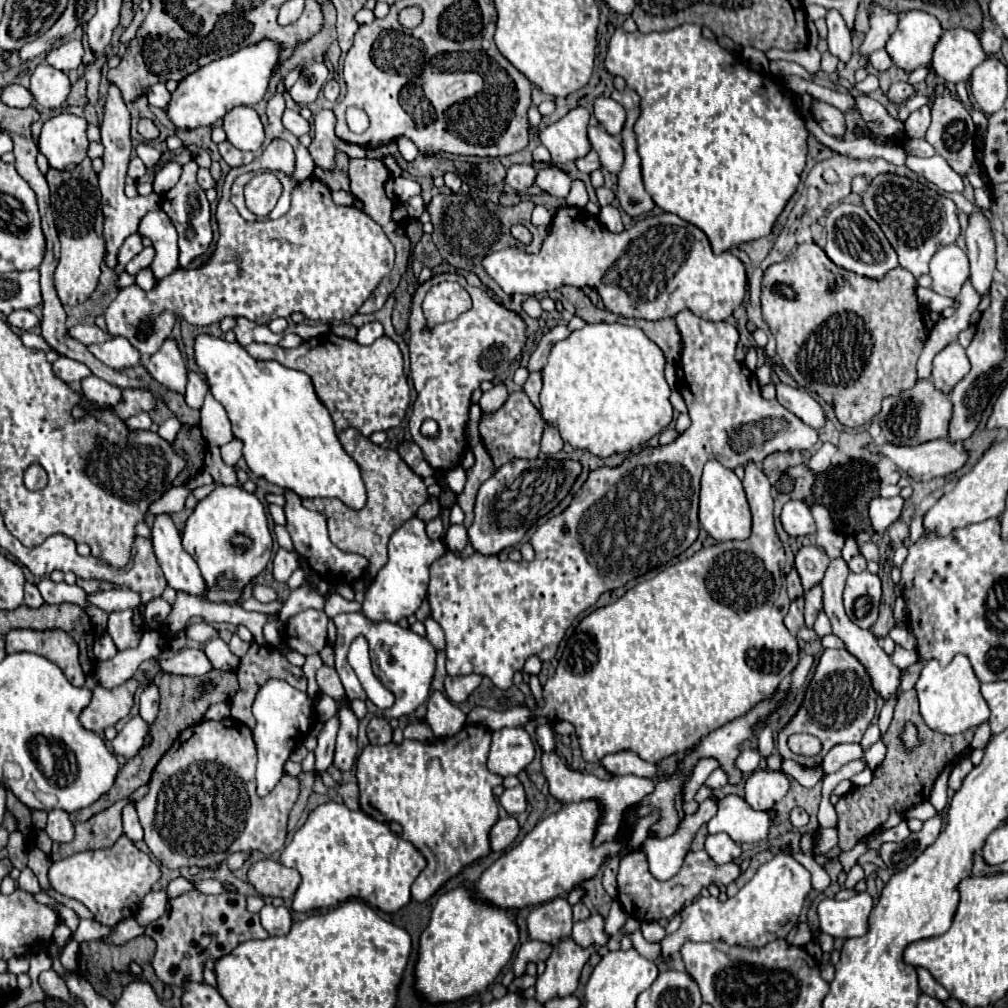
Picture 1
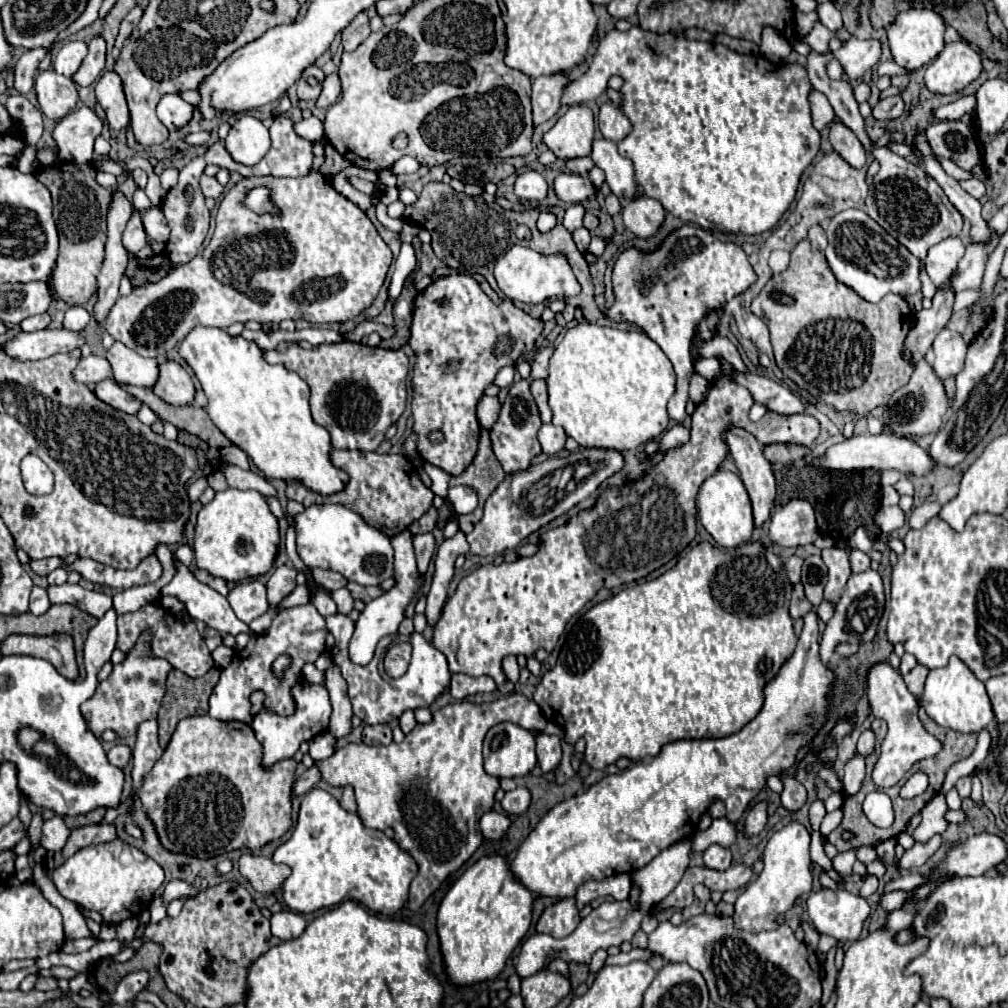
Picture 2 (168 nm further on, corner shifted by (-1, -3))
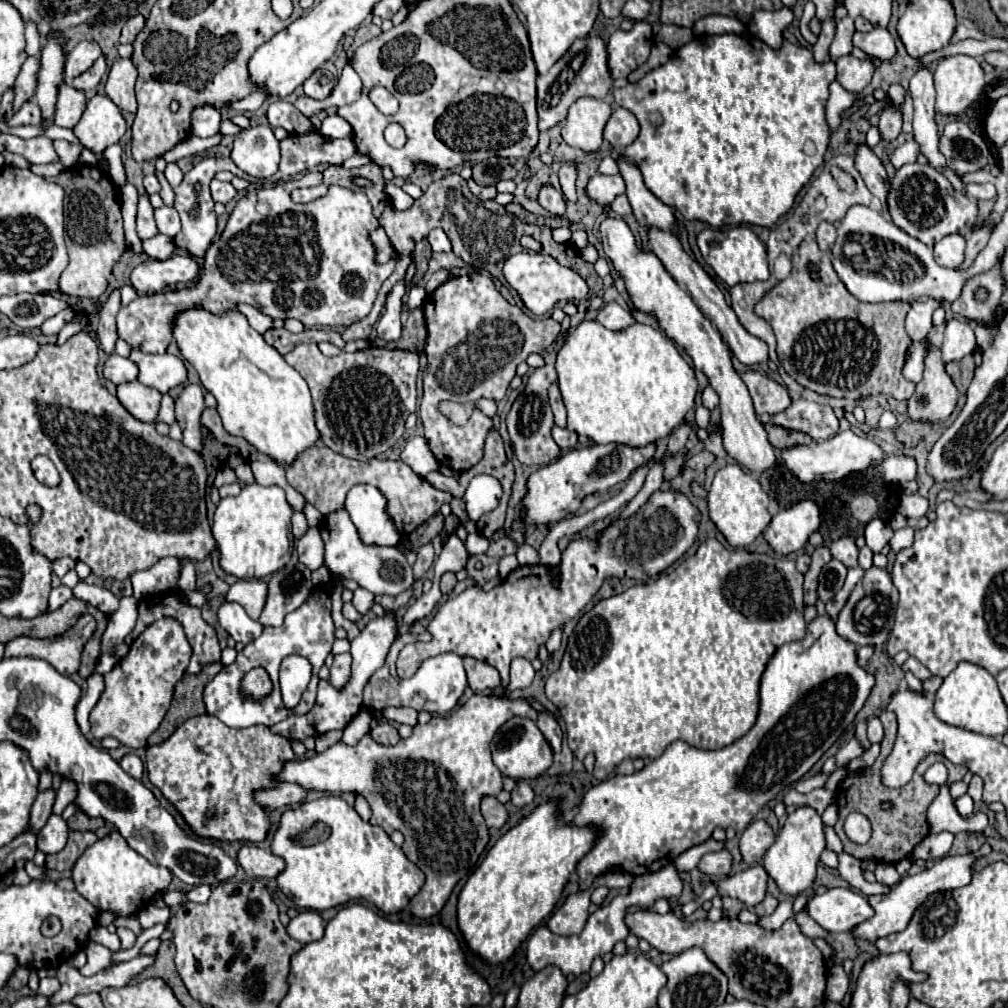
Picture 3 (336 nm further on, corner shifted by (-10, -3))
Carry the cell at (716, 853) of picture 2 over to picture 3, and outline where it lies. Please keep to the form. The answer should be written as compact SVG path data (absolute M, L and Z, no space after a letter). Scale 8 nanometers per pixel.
M718 850L718 852L708 852L702 856L702 860L698 862L698 870L706 876L728 876L732 866L732 856L728 850Z

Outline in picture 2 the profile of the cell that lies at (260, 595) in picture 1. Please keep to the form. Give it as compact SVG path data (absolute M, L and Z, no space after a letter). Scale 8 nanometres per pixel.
M249 580L237 584L227 596L233 612L245 624L251 624L255 618L263 616L269 610L267 590L259 580Z

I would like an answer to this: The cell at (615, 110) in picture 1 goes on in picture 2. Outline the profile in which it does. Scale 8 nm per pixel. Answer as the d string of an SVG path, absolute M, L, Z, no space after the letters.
M611 102L601 106L599 116L597 116L597 124L599 124L601 134L603 134L607 140L613 140L613 142L623 140L623 138L631 132L631 122L629 122L629 118L621 112L621 108L617 108L617 106L611 104Z

